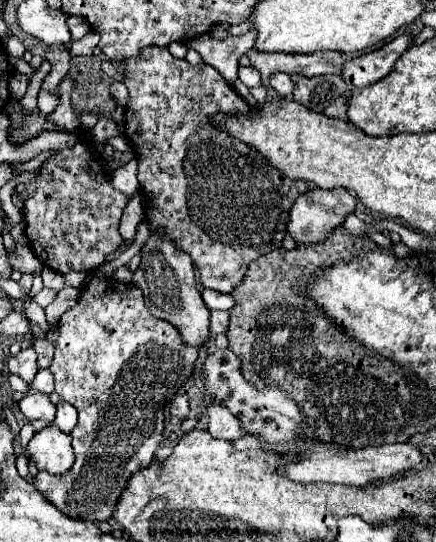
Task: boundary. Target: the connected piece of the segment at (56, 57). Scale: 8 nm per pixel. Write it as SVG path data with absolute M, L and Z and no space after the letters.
M50 44L48 50L46 50L46 54L44 54L44 58L50 62L52 70L46 76L42 88L48 90L48 92L52 92L52 94L58 94L56 86L58 86L58 82L70 70L70 48L66 48L66 44Z

